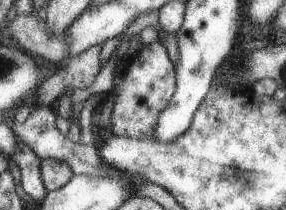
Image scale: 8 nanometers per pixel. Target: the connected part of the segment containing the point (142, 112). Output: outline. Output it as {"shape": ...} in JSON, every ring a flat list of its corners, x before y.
{"shape":[[160,40,140,48,133,59,129,62,126,70,124,82,116,88,116,104,112,108,112,134,121,137,132,137,138,140,154,140,154,130,158,124,158,118,170,104,172,96,176,94,177,89,177,69,174,66,174,60,170,58,166,46]]}

